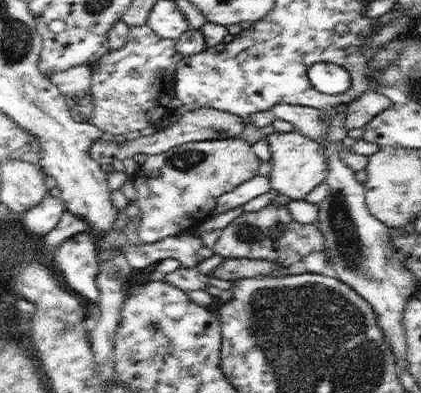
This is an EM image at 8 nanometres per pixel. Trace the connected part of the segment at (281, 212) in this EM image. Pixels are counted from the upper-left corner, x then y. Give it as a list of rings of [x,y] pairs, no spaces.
[[[266,205],[260,211],[254,213],[242,213],[234,221],[230,221],[222,233],[218,235],[218,241],[214,243],[212,251],[214,255],[228,259],[268,259],[282,263],[290,267],[292,263],[298,263],[300,259],[286,259],[290,253],[296,253],[298,257],[308,255],[310,251],[320,251],[324,245],[322,233],[314,225],[302,225],[292,219],[286,205]]]

